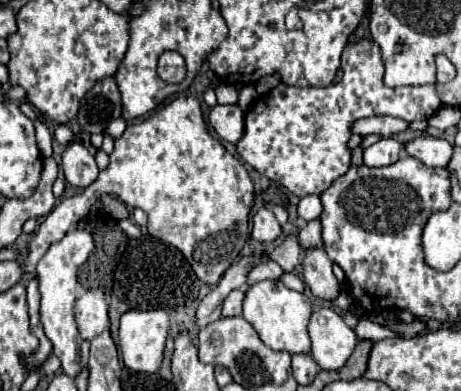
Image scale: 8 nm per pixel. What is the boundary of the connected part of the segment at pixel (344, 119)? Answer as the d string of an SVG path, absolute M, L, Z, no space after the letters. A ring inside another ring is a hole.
M363 38L359 42L349 42L345 46L341 56L341 68L343 68L343 78L325 88L315 88L315 86L301 88L301 86L287 86L281 82L271 92L257 96L255 102L245 112L245 132L243 138L237 142L239 156L249 166L253 166L259 174L267 176L273 182L283 184L295 196L321 194L339 176L343 176L349 170L351 150L347 148L347 142L353 134L351 124L355 120L369 118L369 116L395 116L407 122L415 122L415 120L429 120L441 108L441 100L437 98L433 86L403 86L403 88L385 86L381 48L369 38Z

